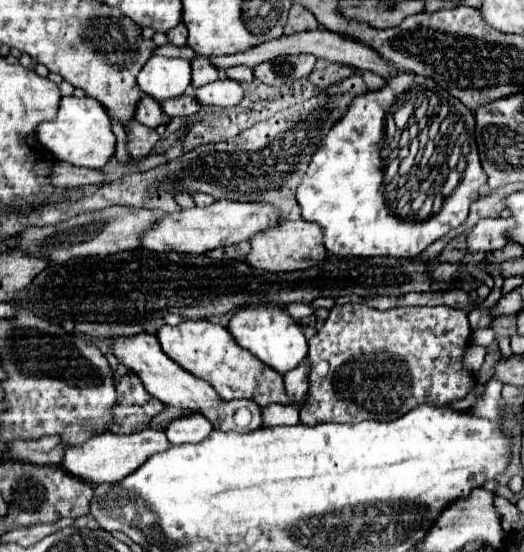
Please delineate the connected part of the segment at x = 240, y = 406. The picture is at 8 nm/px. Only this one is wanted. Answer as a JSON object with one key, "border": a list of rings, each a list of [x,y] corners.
{"border":[[[154,334],[116,336],[114,338],[114,354],[118,356],[118,360],[124,362],[124,366],[128,370],[134,370],[140,376],[144,388],[152,396],[162,400],[166,406],[184,408],[184,410],[202,414],[204,418],[210,420],[214,430],[222,430],[222,432],[232,432],[232,430],[234,432],[252,432],[252,430],[262,426],[262,408],[256,402],[252,402],[252,400],[232,400],[232,402],[222,400],[204,380],[192,376],[190,372],[180,368],[174,360],[170,360],[162,352],[162,348],[158,344],[158,338]]]}

